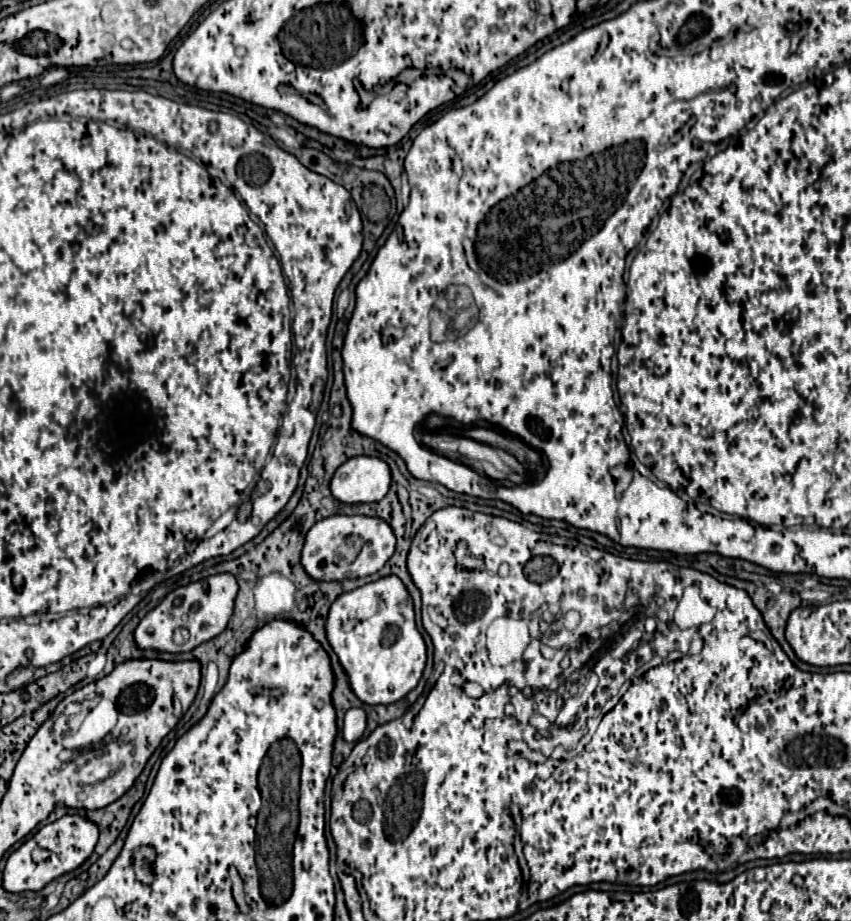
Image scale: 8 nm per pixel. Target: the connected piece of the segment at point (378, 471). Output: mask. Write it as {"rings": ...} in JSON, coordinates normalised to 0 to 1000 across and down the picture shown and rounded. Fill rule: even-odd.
{"rings":[[[418,495],[407,499],[388,521],[388,534],[397,545],[444,545],[458,530],[458,508],[451,499]]]}

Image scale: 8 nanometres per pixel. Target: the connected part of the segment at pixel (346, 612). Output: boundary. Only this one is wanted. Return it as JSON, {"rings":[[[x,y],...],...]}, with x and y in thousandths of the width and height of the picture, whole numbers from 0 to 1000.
{"rings":[[[468,625],[397,647],[385,662],[383,693],[409,734],[411,749],[435,767],[472,760],[489,747],[501,721],[501,699],[489,684],[484,651]]]}

